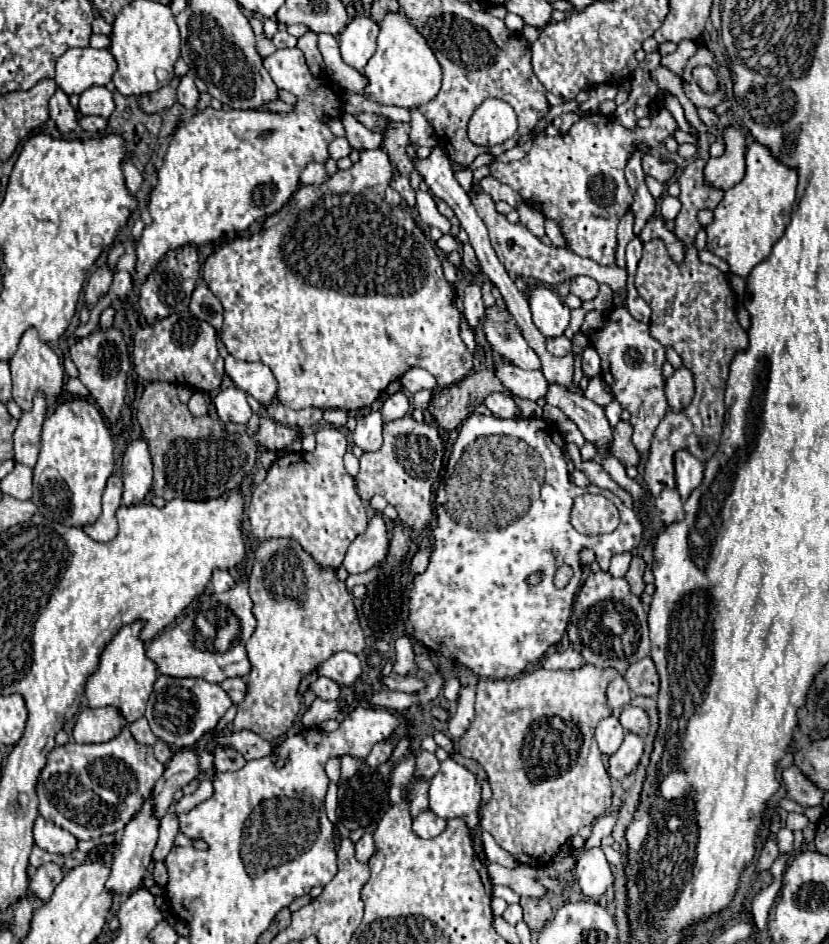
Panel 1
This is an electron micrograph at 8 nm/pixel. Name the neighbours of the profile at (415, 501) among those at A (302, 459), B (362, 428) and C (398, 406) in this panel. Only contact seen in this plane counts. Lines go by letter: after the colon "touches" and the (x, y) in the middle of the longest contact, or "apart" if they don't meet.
A: touches (357, 492)
B: touches (382, 441)
C: touches (397, 418)

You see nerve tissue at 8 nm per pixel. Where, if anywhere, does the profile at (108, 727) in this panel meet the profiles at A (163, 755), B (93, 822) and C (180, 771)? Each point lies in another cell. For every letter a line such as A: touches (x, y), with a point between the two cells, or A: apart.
A: apart
B: touches (101, 742)
C: apart

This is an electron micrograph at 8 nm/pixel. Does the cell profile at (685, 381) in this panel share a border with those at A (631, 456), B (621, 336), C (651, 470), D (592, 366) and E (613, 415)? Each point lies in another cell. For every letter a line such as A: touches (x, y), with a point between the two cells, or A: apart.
A: apart
B: touches (665, 394)
C: touches (693, 391)
D: apart
E: apart

